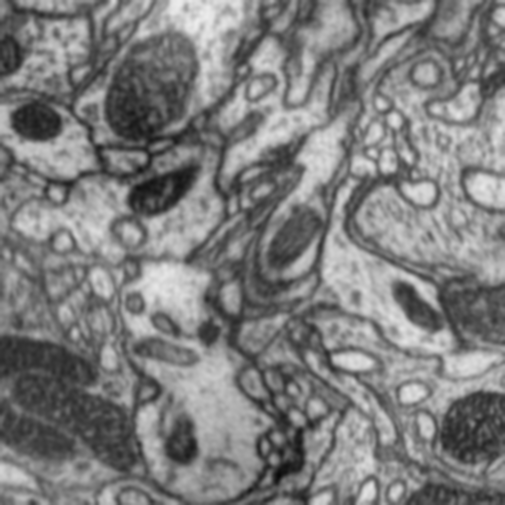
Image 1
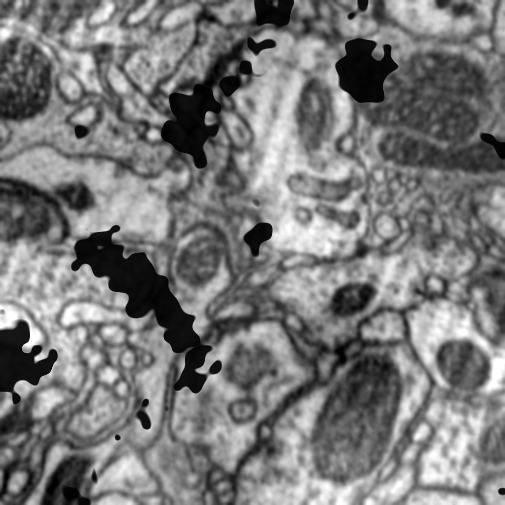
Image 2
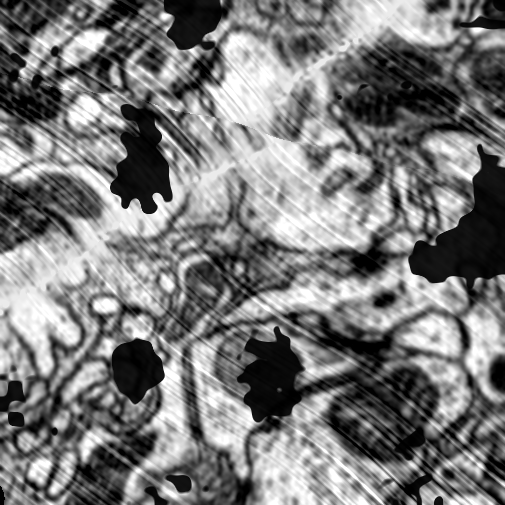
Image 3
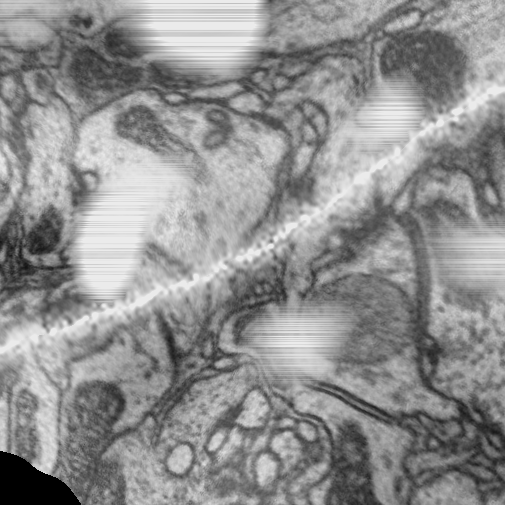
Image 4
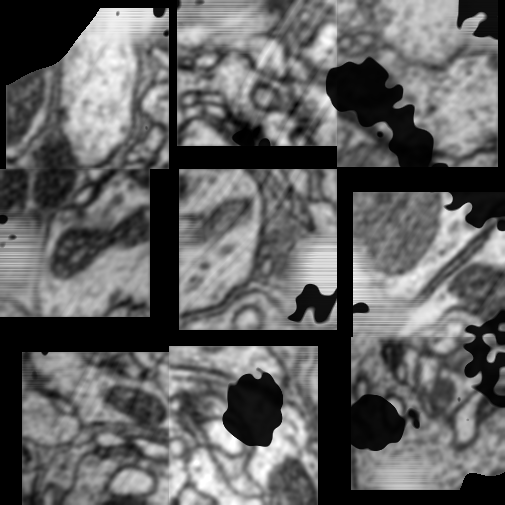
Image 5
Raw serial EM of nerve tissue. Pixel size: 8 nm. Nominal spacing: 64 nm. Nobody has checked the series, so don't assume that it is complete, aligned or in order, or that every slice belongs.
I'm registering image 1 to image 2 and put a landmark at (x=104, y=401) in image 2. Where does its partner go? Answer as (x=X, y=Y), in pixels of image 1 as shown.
(x=402, y=94)

